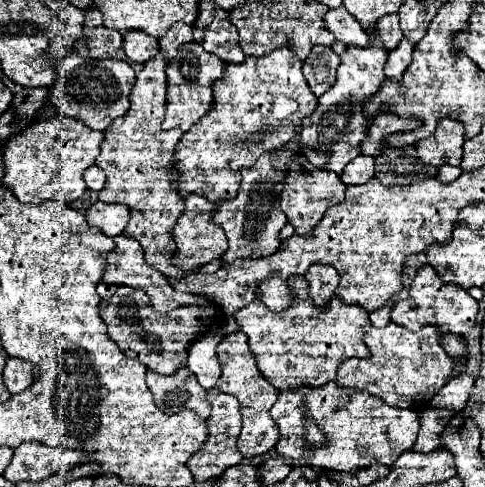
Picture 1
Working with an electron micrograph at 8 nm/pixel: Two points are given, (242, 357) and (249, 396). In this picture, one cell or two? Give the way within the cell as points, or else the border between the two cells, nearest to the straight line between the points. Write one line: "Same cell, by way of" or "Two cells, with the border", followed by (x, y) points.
Same cell, by way of (247, 377)

